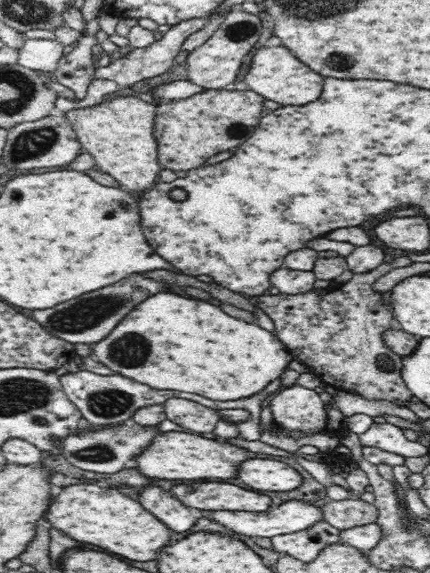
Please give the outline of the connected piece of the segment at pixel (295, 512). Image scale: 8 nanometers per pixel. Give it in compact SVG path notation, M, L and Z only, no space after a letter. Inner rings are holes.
M288 501L276 508L268 508L266 511L250 513L247 511L208 511L200 510L200 517L218 523L232 533L246 536L246 538L272 539L278 535L288 535L295 531L302 531L310 527L312 523L322 520L319 504L310 504L302 501Z

